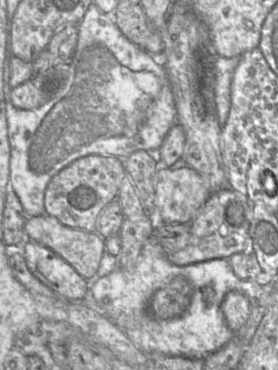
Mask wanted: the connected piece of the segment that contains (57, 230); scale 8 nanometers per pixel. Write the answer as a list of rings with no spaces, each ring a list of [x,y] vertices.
[[[47,214],[27,218],[25,223],[26,240],[35,241],[58,254],[86,280],[93,278],[105,252],[105,239],[97,232],[88,232],[62,224]]]

